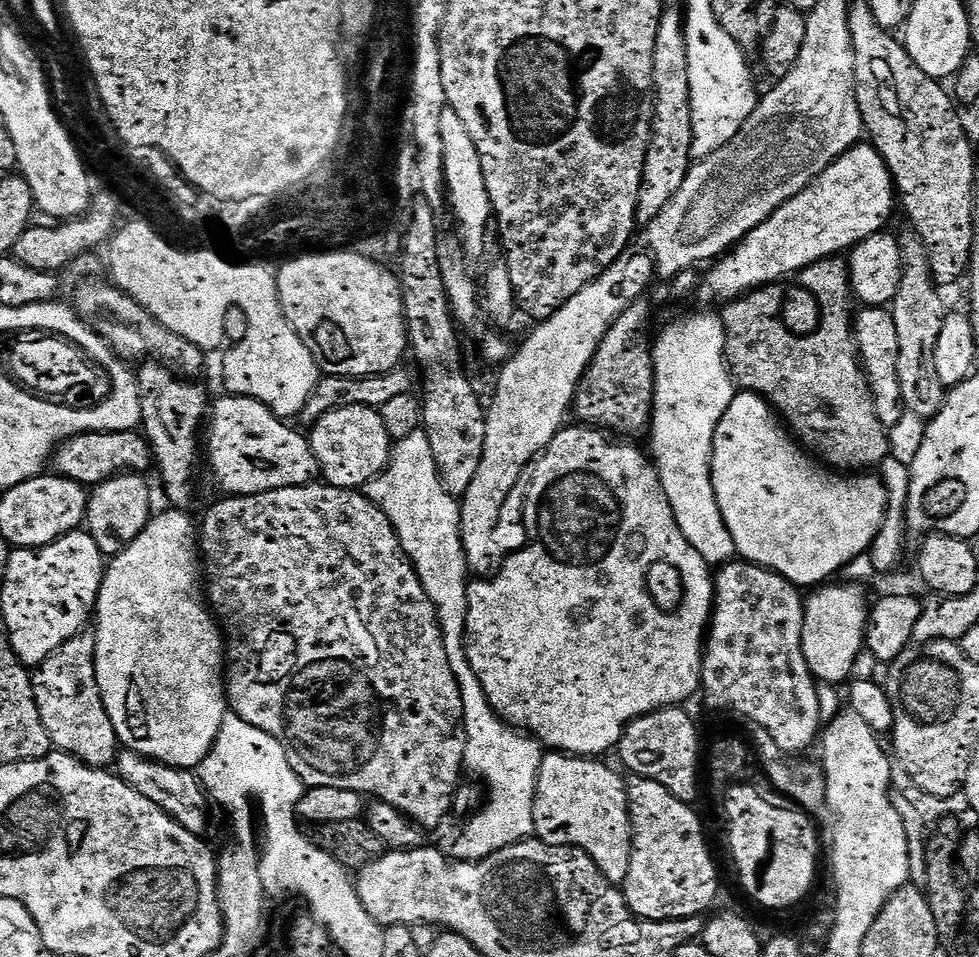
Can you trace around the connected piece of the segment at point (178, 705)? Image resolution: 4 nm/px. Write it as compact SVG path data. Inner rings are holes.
M167 510L153 515L148 525L130 542L130 546L117 556L111 557L104 573L104 581L100 587L100 596L96 599L94 613L94 631L96 633L96 677L102 694L102 702L106 706L106 714L110 714L110 722L116 731L116 739L127 751L137 752L139 756L148 756L160 764L168 764L171 768L199 769L200 763L208 757L208 752L220 733L224 717L229 715L230 705L226 691L226 640L222 629L206 599L206 588L202 583L202 556L198 551L198 528L187 511Z

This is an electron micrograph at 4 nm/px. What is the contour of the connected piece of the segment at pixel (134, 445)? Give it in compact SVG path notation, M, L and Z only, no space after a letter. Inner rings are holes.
M139 431L83 432L65 440L56 449L50 464L55 475L65 476L85 486L95 486L106 482L111 476L147 473L147 468L153 467L154 457L148 441Z

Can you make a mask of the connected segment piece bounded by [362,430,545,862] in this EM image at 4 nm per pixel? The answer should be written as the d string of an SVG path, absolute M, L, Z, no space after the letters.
M423 432L410 434L405 440L399 441L392 452L388 467L380 475L374 477L362 489L365 496L370 498L390 518L394 530L400 539L402 550L408 555L408 561L416 568L418 578L428 595L428 601L436 608L436 619L444 635L444 649L448 655L447 671L456 675L456 681L462 694L464 706L464 725L466 726L466 754L464 767L470 773L477 772L488 783L488 801L484 809L464 828L464 833L456 840L455 859L460 862L469 860L485 860L494 854L516 844L519 840L529 839L535 833L534 826L534 794L538 782L538 770L544 761L545 753L539 740L533 738L527 731L521 730L500 717L490 706L486 694L482 690L482 682L474 674L468 661L466 647L466 618L468 617L468 585L470 569L464 556L464 547L460 537L460 500L445 492L438 466L434 462L434 450L430 450L430 438Z

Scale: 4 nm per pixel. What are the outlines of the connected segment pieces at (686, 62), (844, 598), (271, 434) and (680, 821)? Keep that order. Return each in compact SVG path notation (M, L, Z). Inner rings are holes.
M665 7L660 15L658 38L654 42L654 86L656 105L652 119L652 141L646 154L644 177L638 198L637 221L647 226L662 214L664 207L673 200L686 182L686 174L694 163L692 143L694 122L690 102L690 58L684 33L684 13L679 7Z
M828 582L823 586L807 593L804 601L804 625L802 626L802 654L806 654L806 662L810 666L813 676L817 681L840 686L844 679L847 681L853 675L856 668L856 659L866 648L866 637L868 634L868 618L870 615L870 600L864 597L860 588L852 584L836 584Z
M224 394L220 401L210 408L210 423L206 428L206 460L212 463L212 472L220 483L221 493L228 496L253 496L279 488L293 488L313 483L320 471L320 464L312 449L309 437L292 428L287 428L263 400L249 396Z
M633 779L627 785L627 790L628 813L632 819L632 857L630 858L628 876L624 879L622 885L622 900L624 896L629 910L632 911L631 915L641 920L689 920L692 916L707 913L707 908L716 900L716 891L719 890L720 884L716 881L716 864L712 861L712 852L708 849L708 840L704 837L704 824L700 821L699 814L692 809L693 805L689 801L681 800L680 797L673 794L666 786L662 786L653 780Z

